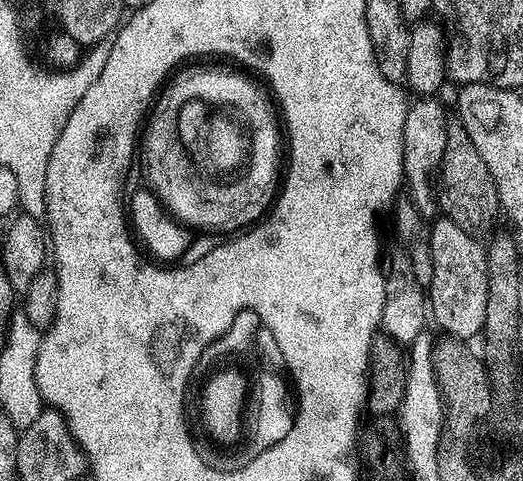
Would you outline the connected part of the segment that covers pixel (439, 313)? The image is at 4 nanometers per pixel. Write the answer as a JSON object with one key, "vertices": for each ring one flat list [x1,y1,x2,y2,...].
{"vertices":[[438,217,438,222,435,221,429,227,429,243,431,244,431,284,427,287,427,301,431,311,432,321,437,321,442,326,444,333,450,338,459,338,462,340,473,340,482,333,485,324,485,317,487,316,487,294,488,294,488,256,486,254,486,247,480,246,478,239,472,234,468,234,463,228,459,228,459,224,455,224,447,217]]}

